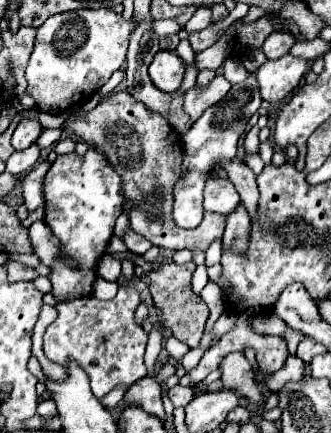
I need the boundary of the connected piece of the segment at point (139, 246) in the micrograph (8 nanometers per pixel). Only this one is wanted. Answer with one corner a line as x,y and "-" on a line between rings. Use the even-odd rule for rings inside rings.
129,230
127,234
125,234
125,238
123,238
123,242
125,242
125,246
131,250
131,252
135,252
135,254
145,254
153,244
149,242
149,240
145,240
143,236
139,236
139,234
135,234
133,230

